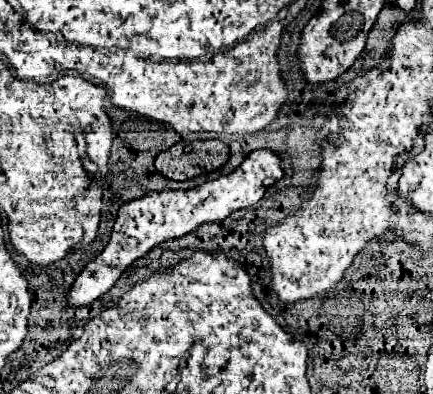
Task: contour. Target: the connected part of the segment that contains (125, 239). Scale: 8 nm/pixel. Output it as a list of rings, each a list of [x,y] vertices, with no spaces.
[[[259,149],[259,151],[253,151],[233,173],[223,175],[213,181],[207,181],[201,187],[195,187],[189,191],[147,193],[145,197],[123,203],[119,207],[119,215],[115,219],[115,227],[113,227],[109,245],[75,279],[75,283],[67,295],[69,303],[75,307],[93,303],[97,297],[101,297],[115,285],[115,281],[123,275],[123,271],[135,259],[143,257],[155,245],[159,245],[167,239],[183,237],[191,231],[195,231],[203,223],[213,223],[213,221],[219,223],[225,217],[229,217],[233,211],[255,205],[263,197],[263,193],[279,179],[283,179],[281,157],[271,149]]]

